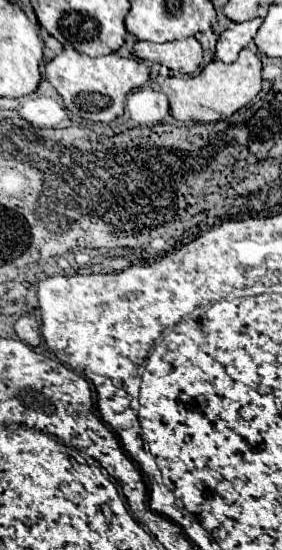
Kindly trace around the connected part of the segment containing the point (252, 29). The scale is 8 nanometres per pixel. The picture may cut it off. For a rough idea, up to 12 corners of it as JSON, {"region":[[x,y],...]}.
{"region":[[262,19],[232,23],[216,45],[216,59],[234,63]]}

